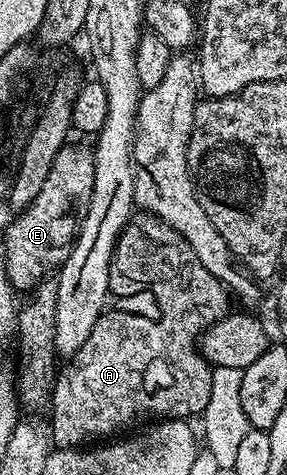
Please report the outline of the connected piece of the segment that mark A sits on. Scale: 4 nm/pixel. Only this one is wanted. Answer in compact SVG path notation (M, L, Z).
M142 211L137 215L131 216L130 220L126 223L126 228L123 229L122 234L118 237L117 245L114 246L114 258L110 261L110 293L113 294L115 298L119 299L128 296L130 293L144 292L146 290L150 290L152 295L158 300L159 309L162 312L162 316L158 320L168 333L162 331L162 333L158 335L158 329L156 329L156 327L152 327L150 333L144 333L144 331L146 331L144 327L148 327L148 325L140 325L140 317L119 311L112 311L112 313L110 313L111 311L103 312L102 316L96 319L96 327L92 327L92 335L88 335L88 339L84 339L80 351L76 351L68 358L65 364L63 364L66 366L64 366L63 369L61 366L61 368L57 370L54 378L54 387L50 394L50 403L48 406L48 414L50 413L50 417L48 416L48 424L50 426L50 435L53 444L57 446L57 448L72 449L85 446L87 443L97 442L99 439L109 438L111 435L114 435L109 435L109 433L114 433L117 429L124 428L137 413L155 413L155 418L158 419L186 419L191 416L189 413L202 415L205 408L208 407L208 401L211 398L212 392L213 368L210 362L207 361L196 348L196 338L205 330L207 325L214 325L221 317L225 317L227 313L231 312L231 294L228 292L226 286L220 283L220 279L216 279L212 275L212 271L208 271L203 267L200 263L200 259L196 255L196 251L192 251L190 244L181 237L172 226L168 223L164 223L160 218L155 217L153 213Z

